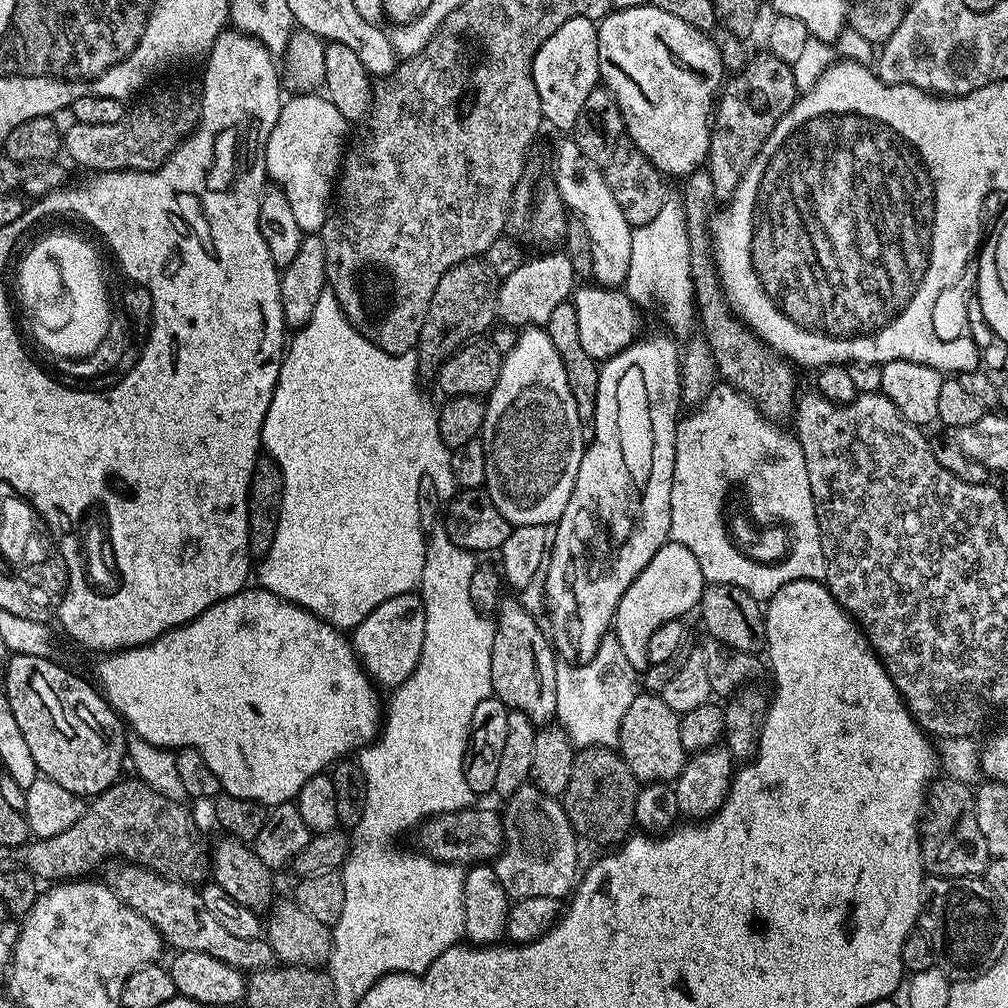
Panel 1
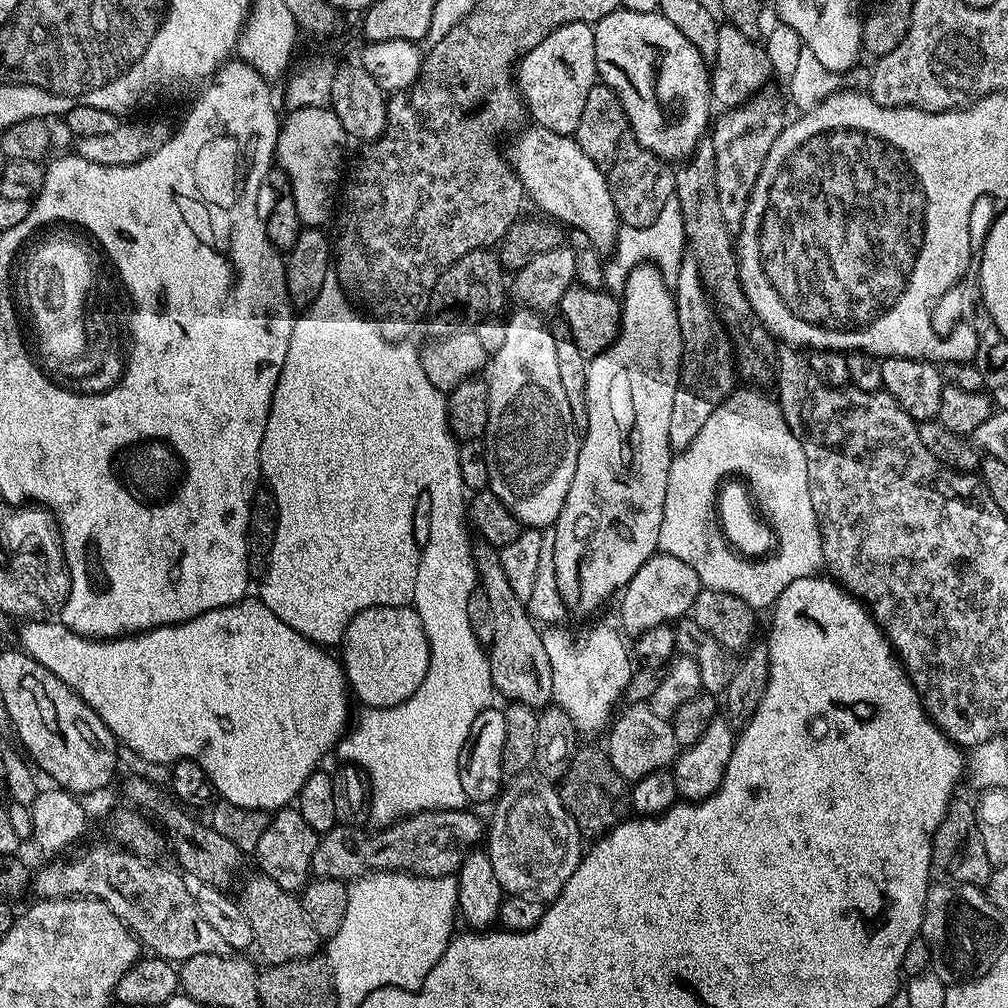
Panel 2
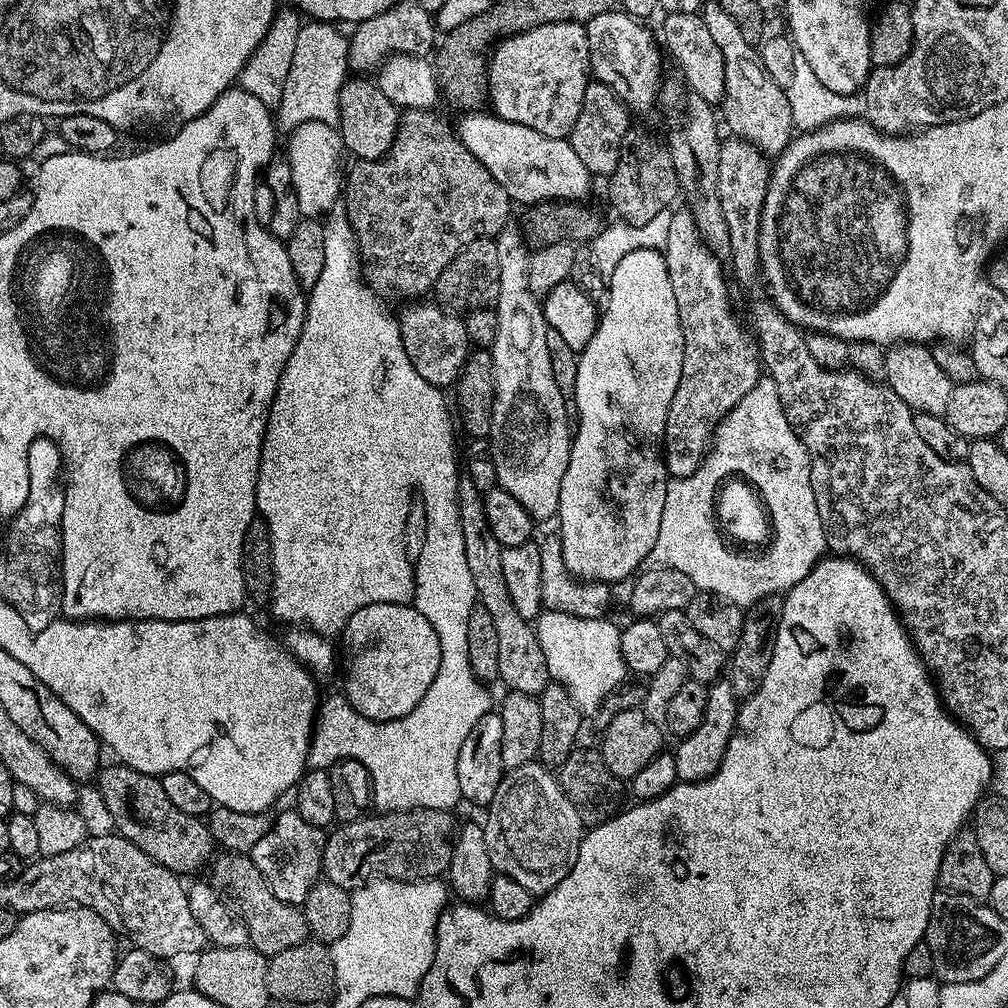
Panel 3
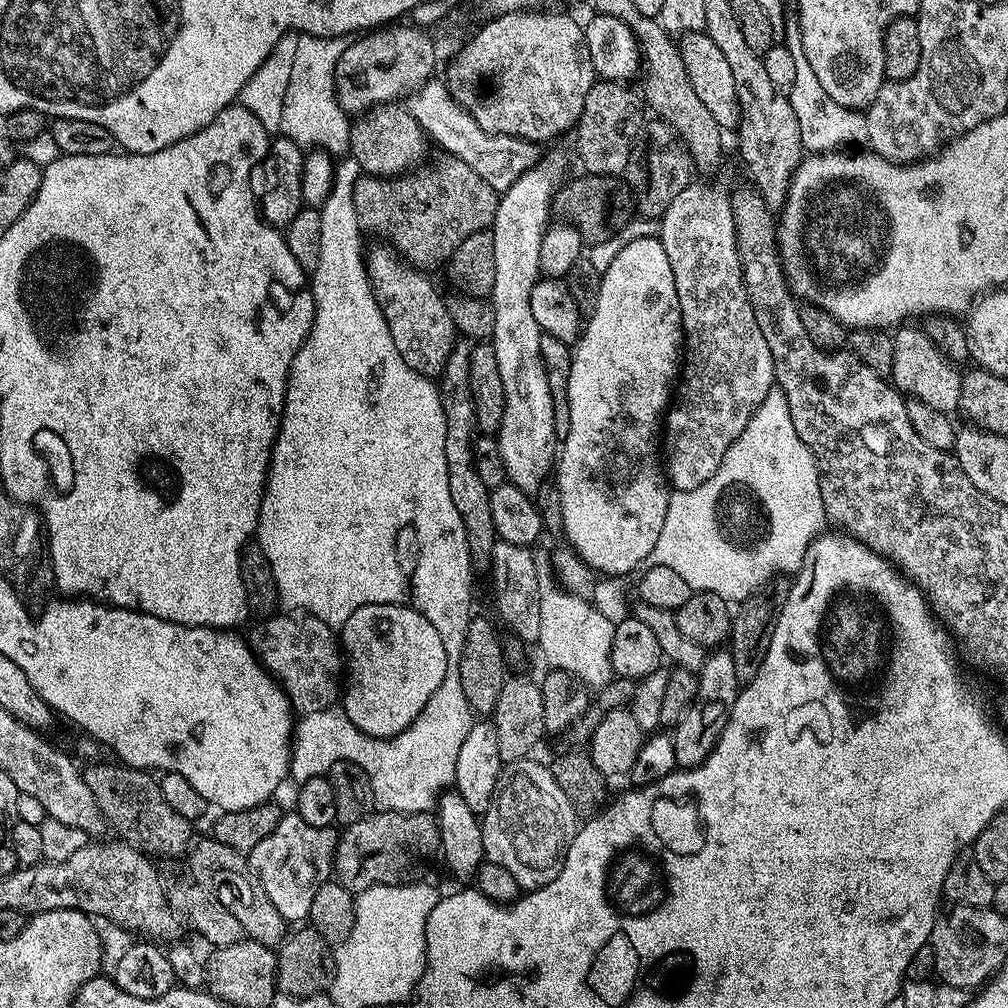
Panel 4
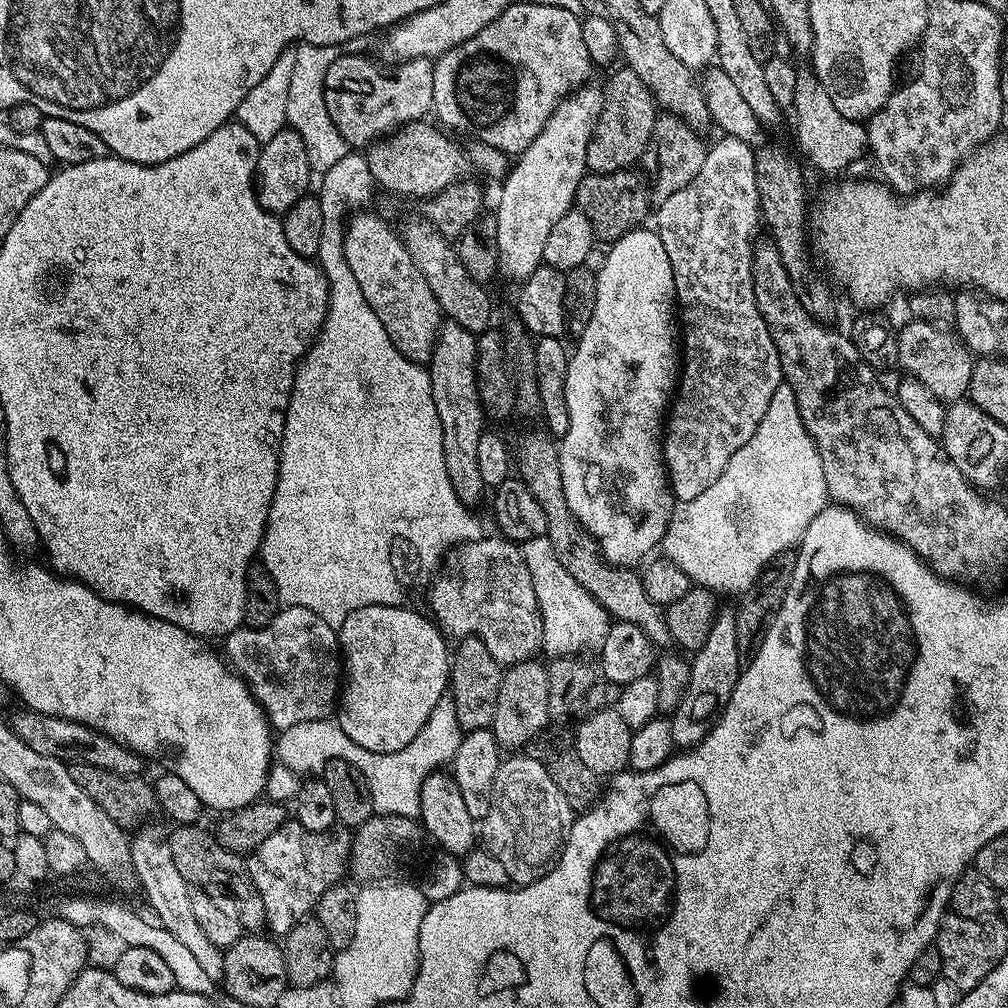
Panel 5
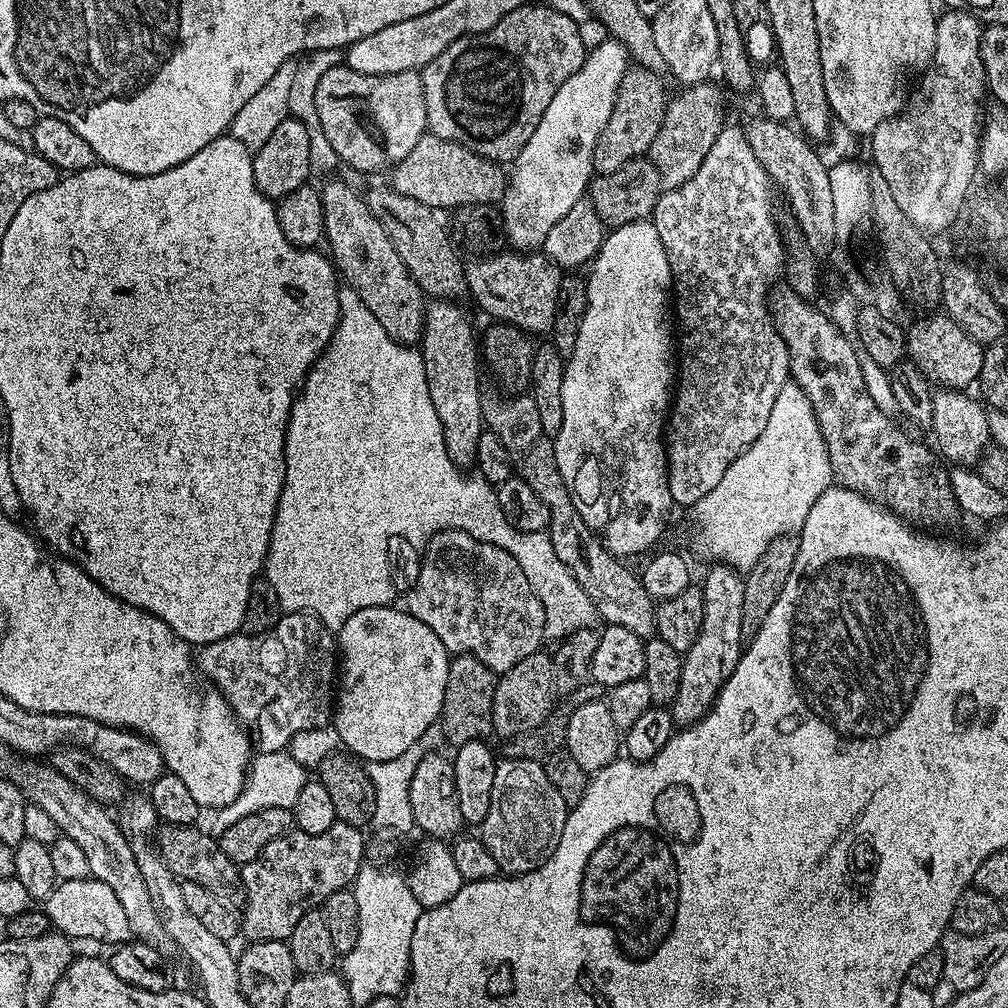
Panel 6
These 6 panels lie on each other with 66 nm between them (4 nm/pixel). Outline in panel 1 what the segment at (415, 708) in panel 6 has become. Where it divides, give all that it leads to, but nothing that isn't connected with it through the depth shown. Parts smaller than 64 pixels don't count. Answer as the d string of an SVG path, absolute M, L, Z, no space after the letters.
M415 591L398 594L398 598L390 598L382 602L351 633L352 648L356 651L356 658L360 661L361 668L368 673L369 680L375 682L381 689L395 690L402 682L406 682L420 661L422 642L424 641L424 610L422 601Z

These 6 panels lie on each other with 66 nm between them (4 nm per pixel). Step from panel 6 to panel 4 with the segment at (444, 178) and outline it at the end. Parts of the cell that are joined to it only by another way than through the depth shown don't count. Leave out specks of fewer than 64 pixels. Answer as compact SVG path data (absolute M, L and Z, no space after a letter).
M399 103L383 105L357 120L351 125L347 151L351 159L358 162L361 173L369 176L391 178L407 173L415 165L412 163L427 150L428 144L430 145L423 126L412 117L407 107Z

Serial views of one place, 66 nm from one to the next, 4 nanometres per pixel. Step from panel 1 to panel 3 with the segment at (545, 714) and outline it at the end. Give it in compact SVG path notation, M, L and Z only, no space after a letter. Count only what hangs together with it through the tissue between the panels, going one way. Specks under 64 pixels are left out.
M467 474L461 475L458 482L458 518L462 526L462 538L466 546L466 566L470 566L470 578L474 578L476 587L476 598L478 603L490 612L494 618L495 629L498 632L498 680L499 683L505 684L505 689L513 692L521 692L527 696L539 697L541 690L550 683L546 658L542 654L542 646L538 646L535 627L522 614L518 614L516 607L512 605L510 590L506 590L506 578L502 574L502 554L504 549L501 548L498 538L490 531L490 524L486 522L486 510L484 509L484 493L474 486L474 482Z

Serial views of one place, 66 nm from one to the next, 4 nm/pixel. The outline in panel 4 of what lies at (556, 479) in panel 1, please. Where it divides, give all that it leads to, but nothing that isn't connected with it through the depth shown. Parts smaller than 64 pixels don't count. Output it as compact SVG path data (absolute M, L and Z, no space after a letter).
M543 164L529 168L517 178L514 186L510 186L502 193L500 205L496 208L496 220L490 229L494 234L494 286L490 303L496 319L490 343L498 354L498 374L502 374L502 388L506 390L506 406L502 410L502 422L494 435L498 442L498 450L502 454L502 462L506 466L507 479L529 494L536 494L536 491L539 493L545 487L543 484L547 480L549 483L558 459L558 432L556 436L558 405L550 394L550 382L546 382L546 368L540 353L542 333L538 322L534 322L534 310L530 310L532 287L542 276L538 254L542 250L542 238L550 224L548 219L552 220L554 216L553 196L561 183L559 170L552 164Z

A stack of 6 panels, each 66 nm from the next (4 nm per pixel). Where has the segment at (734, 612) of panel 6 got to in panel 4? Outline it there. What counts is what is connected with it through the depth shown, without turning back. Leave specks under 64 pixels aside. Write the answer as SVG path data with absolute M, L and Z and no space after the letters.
M712 650L705 655L704 663L698 669L696 678L696 697L691 706L684 711L684 717L671 729L674 742L674 758L681 768L696 768L714 750L726 722L730 718L730 710L734 710L736 693L740 691L742 682L734 670L734 658L731 651Z

